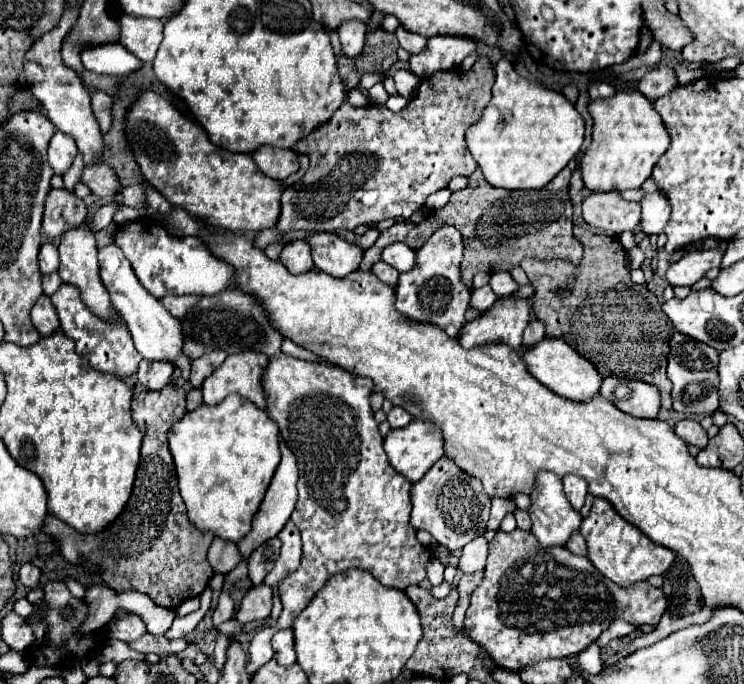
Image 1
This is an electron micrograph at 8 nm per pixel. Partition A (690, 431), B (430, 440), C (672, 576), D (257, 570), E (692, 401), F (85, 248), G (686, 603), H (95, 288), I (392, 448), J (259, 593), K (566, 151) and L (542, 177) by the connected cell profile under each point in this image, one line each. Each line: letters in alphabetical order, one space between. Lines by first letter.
A
B I
C G
D
E
F H
J
K L

